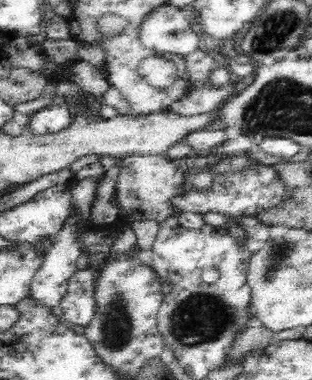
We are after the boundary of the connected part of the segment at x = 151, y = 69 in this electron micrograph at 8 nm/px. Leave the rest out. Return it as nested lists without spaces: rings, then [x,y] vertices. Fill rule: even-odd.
[[[158,56],[144,58],[138,66],[137,72],[154,89],[168,90],[178,81],[176,65],[172,61]]]

